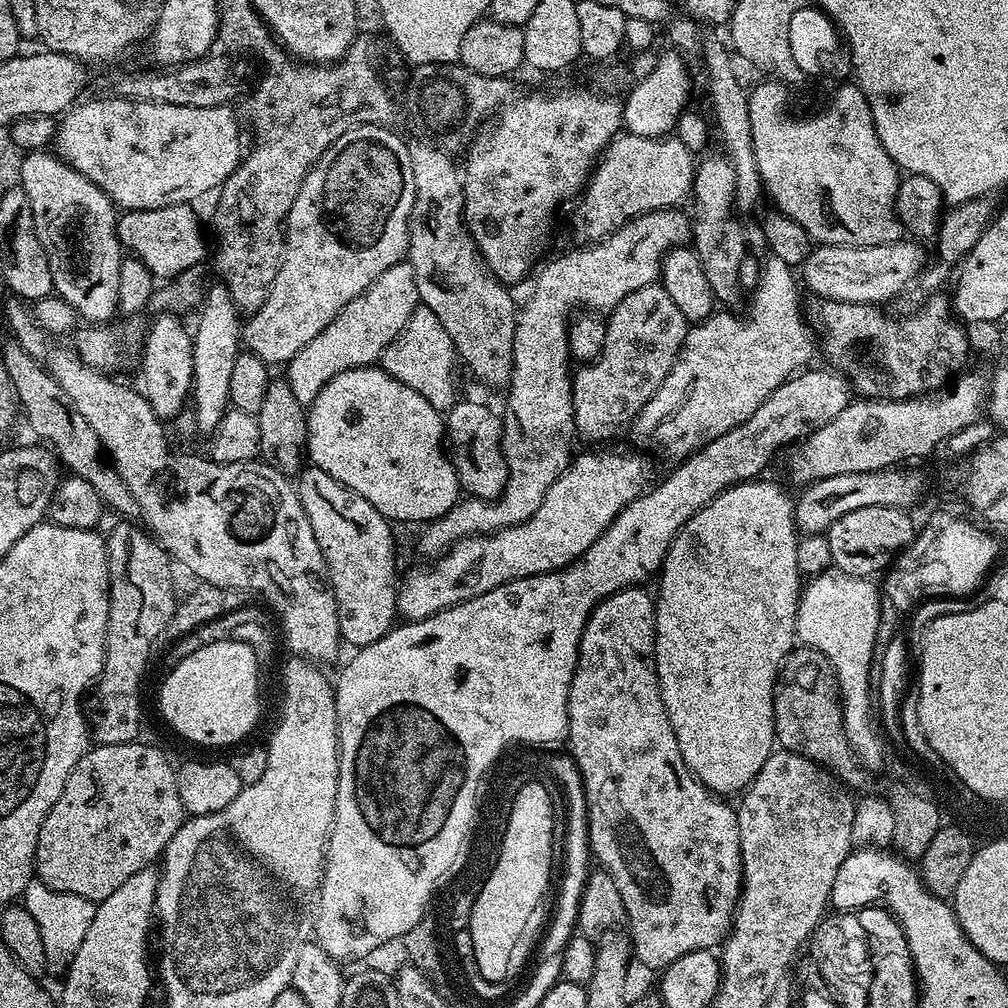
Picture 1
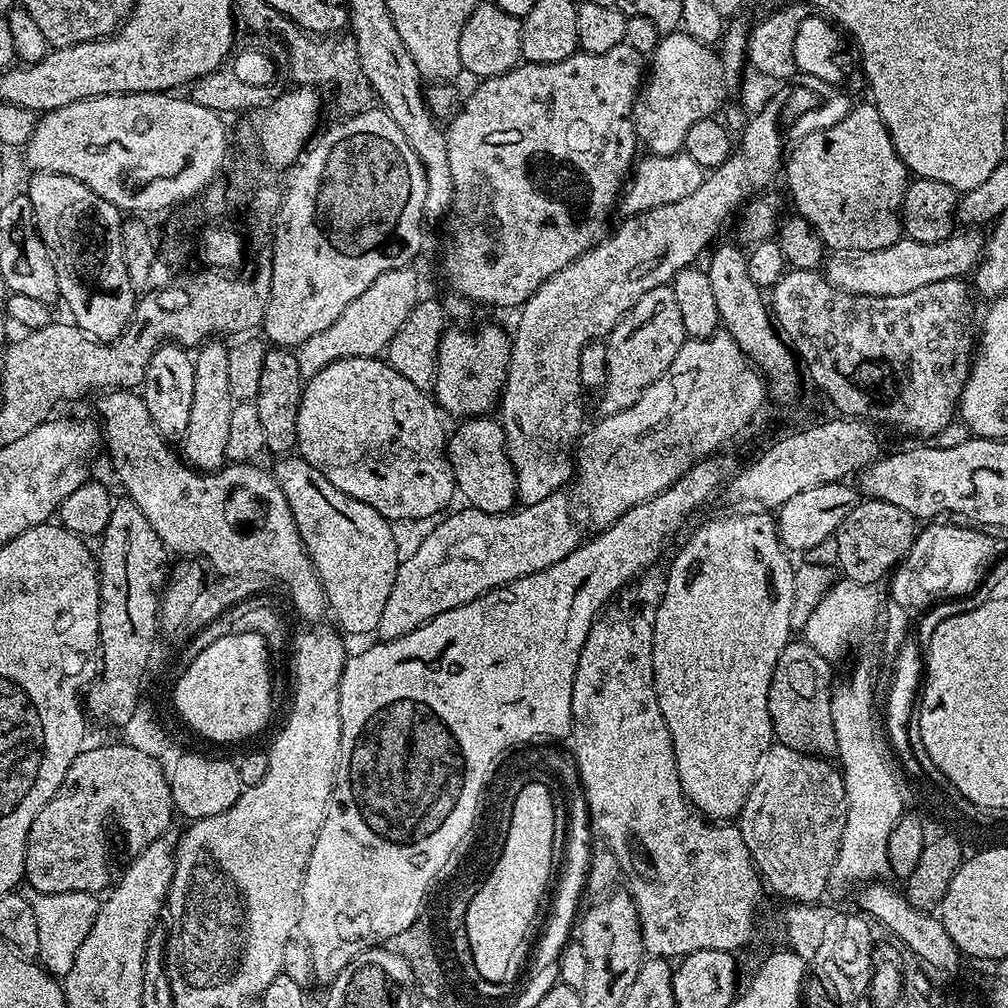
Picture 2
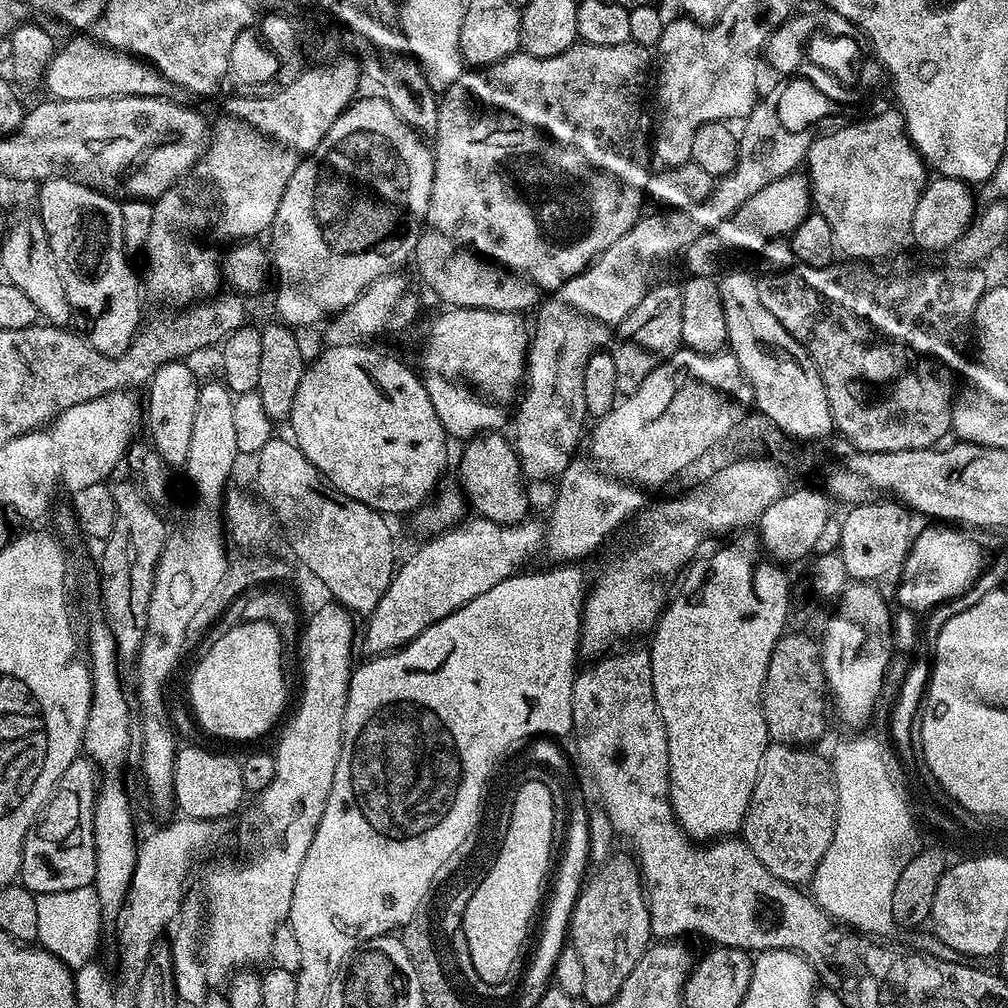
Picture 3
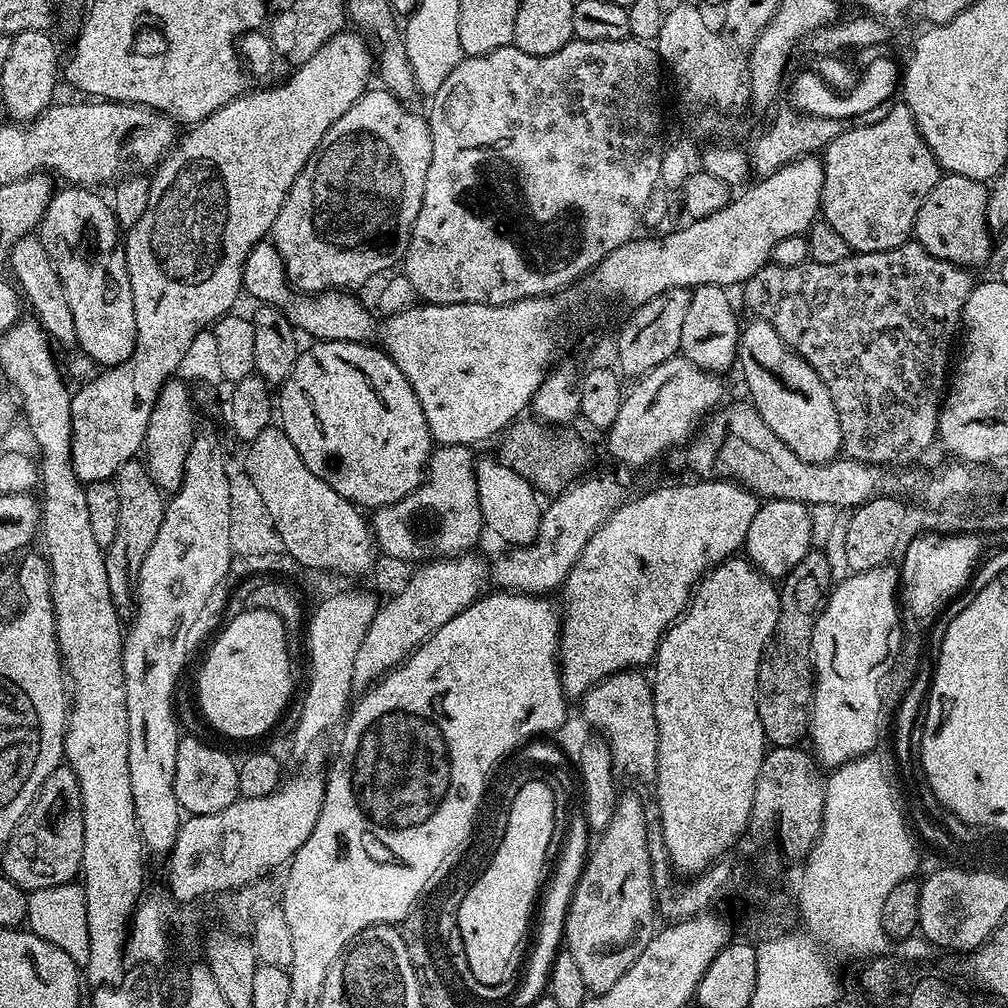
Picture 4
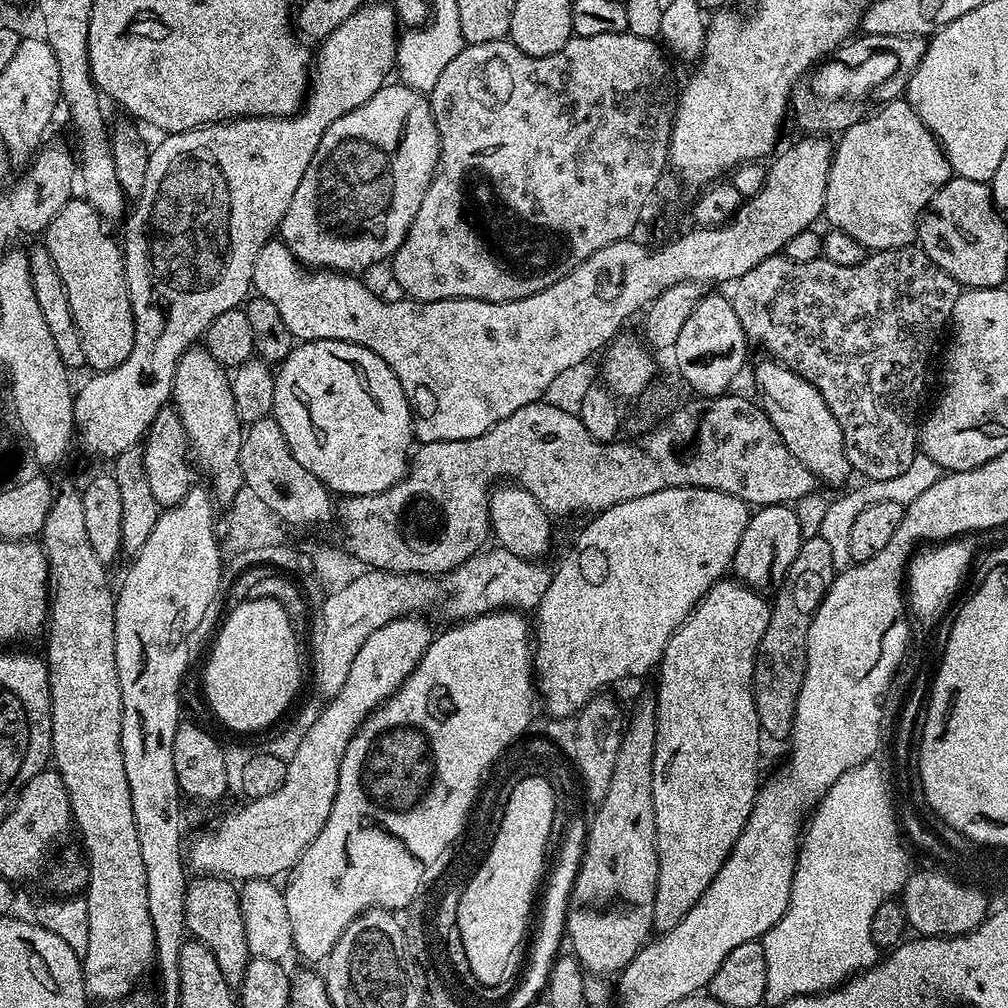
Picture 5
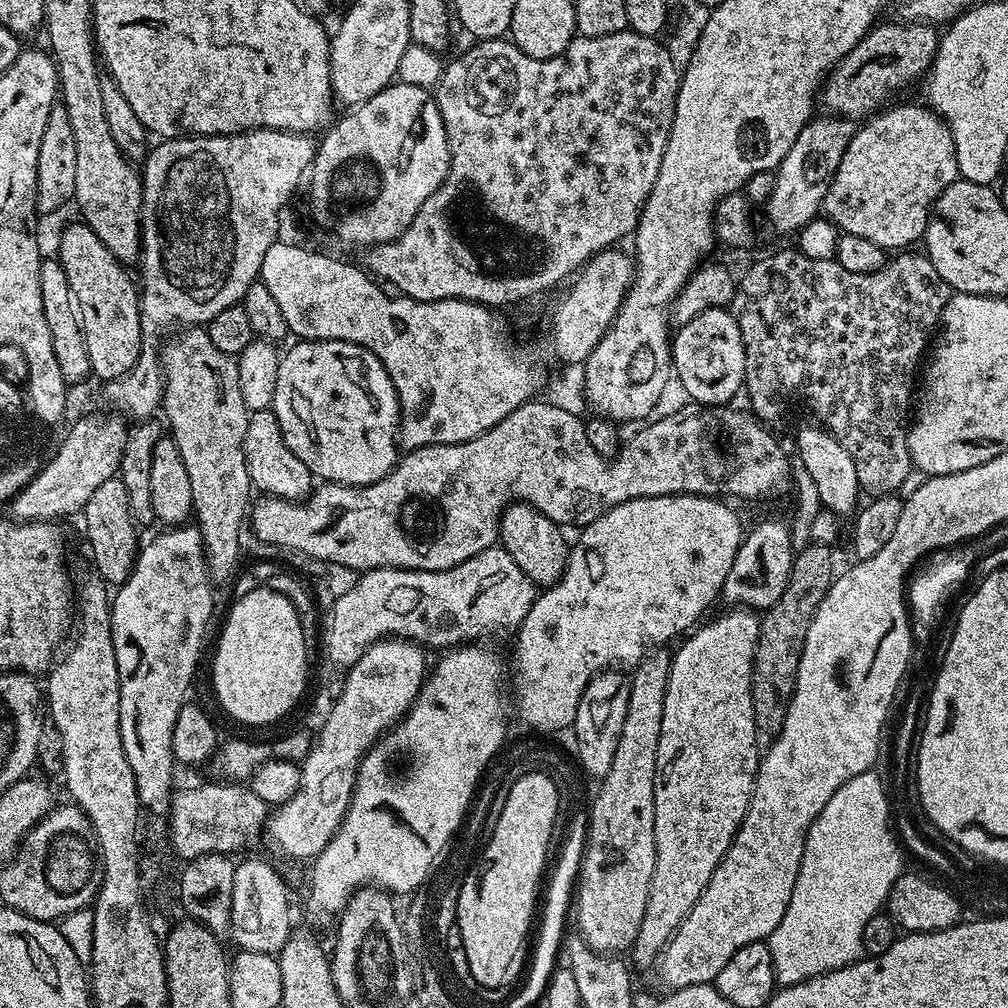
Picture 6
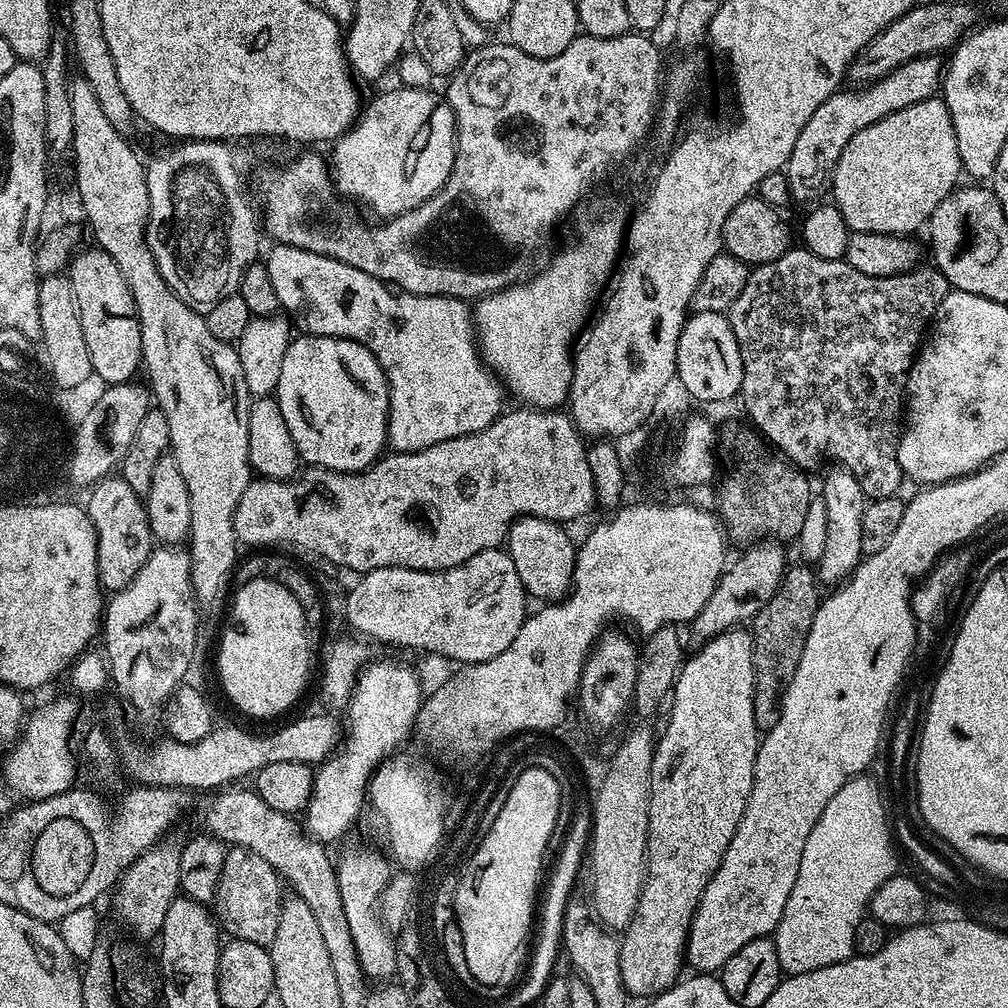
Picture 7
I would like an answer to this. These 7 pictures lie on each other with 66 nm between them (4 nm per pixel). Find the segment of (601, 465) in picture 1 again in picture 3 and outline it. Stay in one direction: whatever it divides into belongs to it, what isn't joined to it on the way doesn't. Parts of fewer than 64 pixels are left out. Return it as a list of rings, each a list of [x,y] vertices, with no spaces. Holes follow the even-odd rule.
[[[468,518],[447,532],[425,539],[424,545],[395,569],[386,594],[382,594],[378,606],[367,617],[364,648],[368,654],[396,651],[434,622],[478,598],[478,594],[486,594],[498,582],[517,575],[527,565],[524,563],[544,548],[545,525],[532,519],[525,518],[518,524],[499,524],[483,518]]]

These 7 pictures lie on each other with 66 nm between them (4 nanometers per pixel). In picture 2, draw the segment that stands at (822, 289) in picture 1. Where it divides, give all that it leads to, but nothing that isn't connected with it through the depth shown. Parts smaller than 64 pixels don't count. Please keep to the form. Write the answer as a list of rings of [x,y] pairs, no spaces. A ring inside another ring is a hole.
[[[976,226],[953,231],[942,242],[933,244],[901,238],[882,250],[829,255],[822,272],[834,287],[852,292],[855,296],[910,294],[910,290],[930,286],[930,282],[958,280],[975,273],[984,254],[985,243],[985,233]]]

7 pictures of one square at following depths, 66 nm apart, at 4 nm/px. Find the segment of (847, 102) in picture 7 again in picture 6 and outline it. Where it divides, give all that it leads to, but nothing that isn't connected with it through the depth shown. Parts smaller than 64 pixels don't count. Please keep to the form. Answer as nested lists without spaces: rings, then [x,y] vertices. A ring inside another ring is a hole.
[[[835,114],[823,115],[809,120],[802,134],[794,138],[794,146],[790,146],[786,158],[782,158],[779,168],[775,169],[776,181],[766,211],[776,232],[799,233],[806,222],[821,215],[828,188],[842,162],[842,154],[846,154],[846,146],[856,132],[857,125],[851,119]]]

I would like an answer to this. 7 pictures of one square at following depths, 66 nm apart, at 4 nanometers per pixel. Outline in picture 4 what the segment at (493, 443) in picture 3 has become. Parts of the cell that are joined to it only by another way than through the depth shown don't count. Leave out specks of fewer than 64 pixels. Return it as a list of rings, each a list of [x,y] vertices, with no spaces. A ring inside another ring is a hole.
[[[484,456],[480,460],[479,457],[475,466],[478,502],[485,529],[489,533],[492,531],[494,535],[501,536],[508,546],[533,544],[540,529],[542,503],[540,504],[541,497],[532,487],[532,483],[499,458]]]

